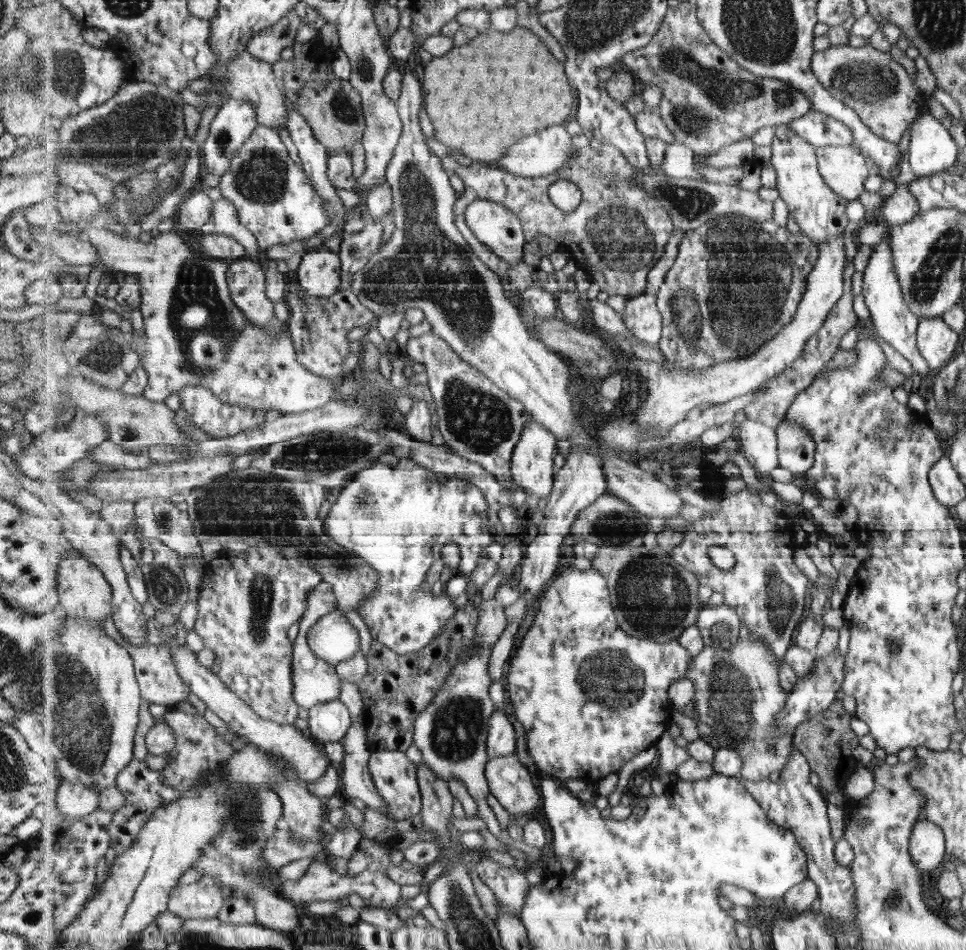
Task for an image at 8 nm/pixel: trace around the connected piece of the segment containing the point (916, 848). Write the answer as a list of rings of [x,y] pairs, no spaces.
[[[919,819],[910,834],[911,862],[921,874],[931,874],[946,858],[946,838],[931,822]]]

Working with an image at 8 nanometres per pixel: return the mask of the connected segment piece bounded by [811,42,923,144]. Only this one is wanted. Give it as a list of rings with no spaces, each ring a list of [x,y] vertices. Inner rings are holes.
[[[870,43],[854,48],[850,45],[833,45],[813,56],[813,72],[832,96],[851,106],[859,118],[883,140],[897,144],[904,129],[920,111],[922,97],[907,72],[883,50]]]

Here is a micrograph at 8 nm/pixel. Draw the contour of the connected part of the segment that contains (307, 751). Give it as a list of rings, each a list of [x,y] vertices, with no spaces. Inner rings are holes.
[[[153,630],[153,633],[156,637],[160,638],[160,644],[171,647],[171,653],[173,653],[173,659],[175,659],[175,663],[177,663],[180,676],[190,687],[191,693],[203,701],[206,707],[217,715],[226,725],[230,725],[230,728],[235,730],[237,735],[240,735],[249,743],[257,745],[263,750],[273,752],[276,756],[280,756],[282,760],[288,760],[288,762],[293,765],[293,769],[299,773],[299,780],[301,781],[313,782],[325,775],[325,771],[329,769],[331,764],[329,760],[325,760],[325,756],[319,752],[316,740],[307,740],[307,738],[301,734],[301,731],[289,724],[283,726],[277,722],[266,720],[259,716],[259,714],[256,714],[249,704],[246,704],[235,692],[232,692],[222,683],[221,678],[216,676],[212,672],[212,669],[205,668],[197,661],[197,654],[191,652],[187,644],[180,646],[172,630]]]

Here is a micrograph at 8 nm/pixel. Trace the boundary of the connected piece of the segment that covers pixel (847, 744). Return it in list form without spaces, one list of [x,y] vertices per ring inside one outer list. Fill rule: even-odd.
[[[837,700],[825,714],[802,723],[794,732],[796,748],[810,762],[812,771],[819,775],[820,788],[824,793],[837,791],[843,793],[843,782],[849,778],[849,774],[853,774],[853,770],[857,770],[857,766],[860,766],[853,759],[853,750],[859,745],[860,739],[851,730],[851,717],[854,716],[845,712],[842,700]],[[845,770],[847,770],[847,778],[845,778]]]

